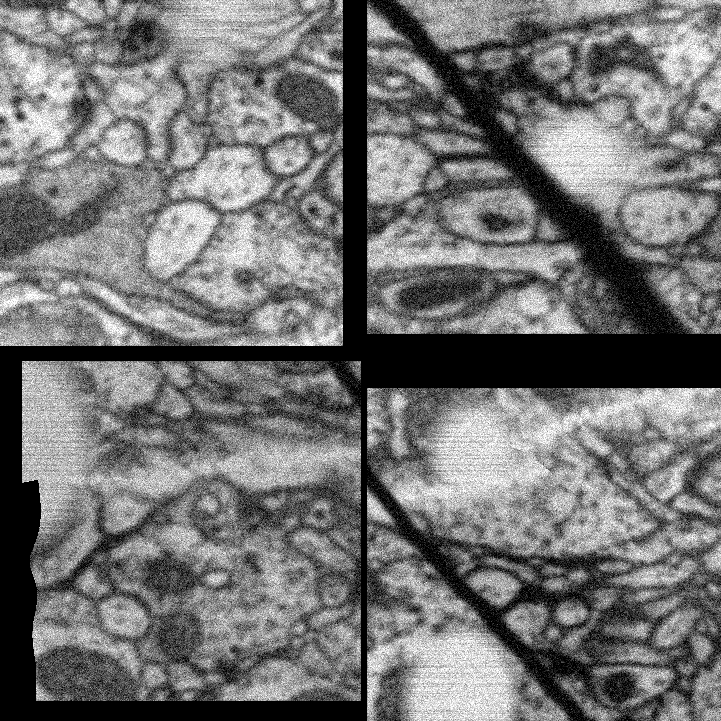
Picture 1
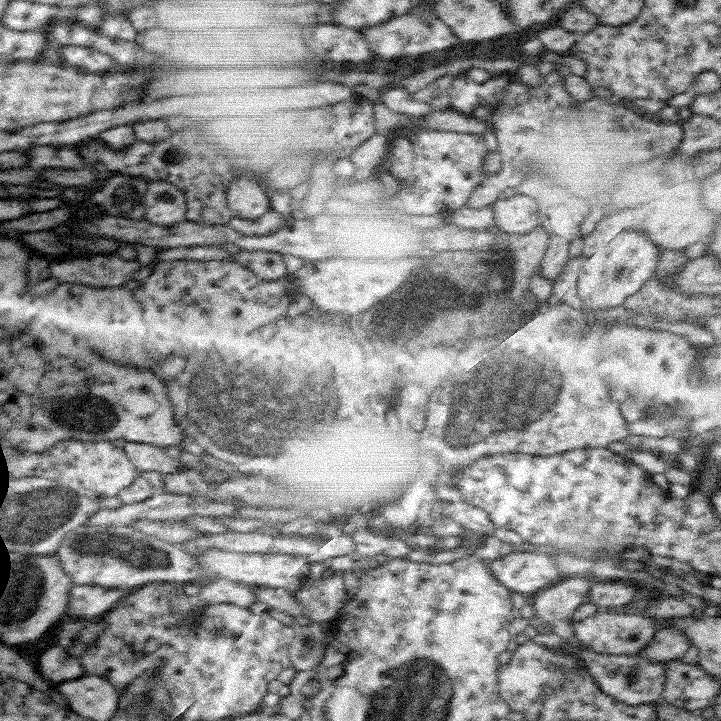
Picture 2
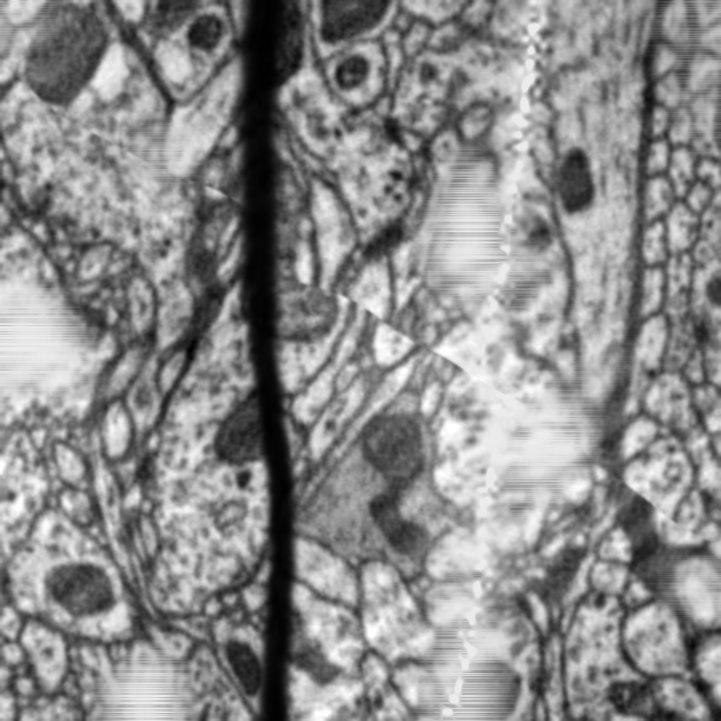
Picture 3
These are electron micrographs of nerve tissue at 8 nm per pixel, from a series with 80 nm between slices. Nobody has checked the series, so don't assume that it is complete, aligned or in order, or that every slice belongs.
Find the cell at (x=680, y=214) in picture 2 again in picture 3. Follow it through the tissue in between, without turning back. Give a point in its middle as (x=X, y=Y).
(x=392, y=626)

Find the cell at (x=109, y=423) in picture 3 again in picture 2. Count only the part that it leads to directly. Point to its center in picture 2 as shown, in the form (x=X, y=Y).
(x=529, y=573)

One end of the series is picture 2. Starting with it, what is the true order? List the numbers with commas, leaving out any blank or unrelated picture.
2, 1, 3

